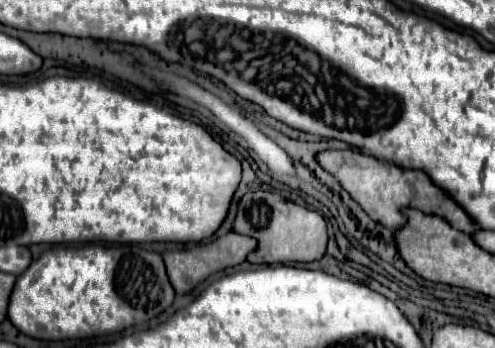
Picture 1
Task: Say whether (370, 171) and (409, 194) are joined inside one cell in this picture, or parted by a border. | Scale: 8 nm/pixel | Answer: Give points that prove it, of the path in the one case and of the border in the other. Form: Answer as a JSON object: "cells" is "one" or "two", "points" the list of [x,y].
{"cells":"one","points":[[388,184]]}

